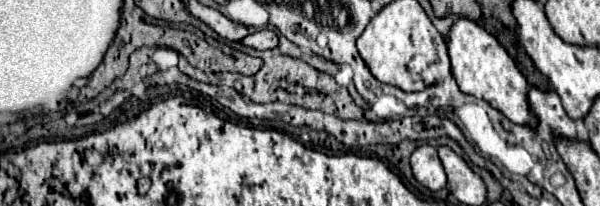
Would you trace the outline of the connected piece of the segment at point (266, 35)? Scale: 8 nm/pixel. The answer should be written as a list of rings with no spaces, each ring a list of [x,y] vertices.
[[[256,31],[256,33],[250,33],[244,41],[242,41],[246,47],[254,47],[258,51],[266,51],[266,49],[274,49],[278,47],[278,37],[274,31]]]

